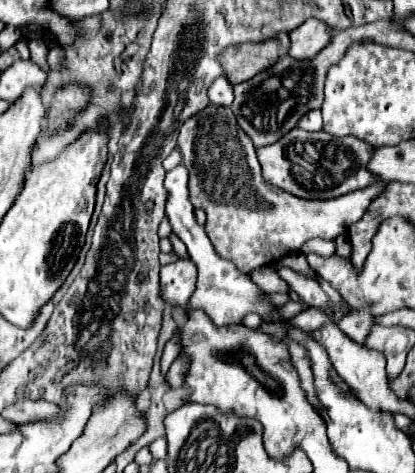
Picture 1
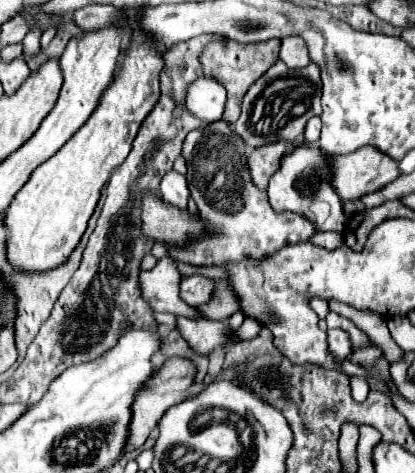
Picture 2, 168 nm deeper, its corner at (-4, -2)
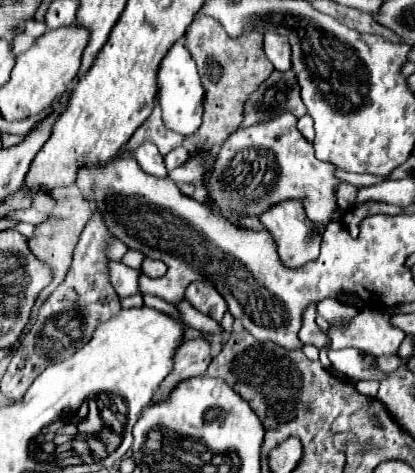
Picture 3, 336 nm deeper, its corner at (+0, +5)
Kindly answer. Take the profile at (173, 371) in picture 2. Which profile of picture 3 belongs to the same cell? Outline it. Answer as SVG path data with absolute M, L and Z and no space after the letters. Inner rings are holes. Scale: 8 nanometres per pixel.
M199 337L199 339L191 339L191 341L183 341L181 347L175 353L175 365L173 371L163 379L163 383L159 385L157 393L155 393L155 401L161 401L169 395L169 391L183 379L189 377L197 377L203 375L209 367L211 361L211 345L207 339Z

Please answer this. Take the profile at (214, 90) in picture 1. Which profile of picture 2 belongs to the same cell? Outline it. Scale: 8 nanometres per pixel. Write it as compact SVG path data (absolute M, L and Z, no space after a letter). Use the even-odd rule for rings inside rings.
M209 78L195 80L189 86L189 94L185 98L187 108L205 124L223 118L225 100L227 100L225 88L217 84L217 80L209 80Z

